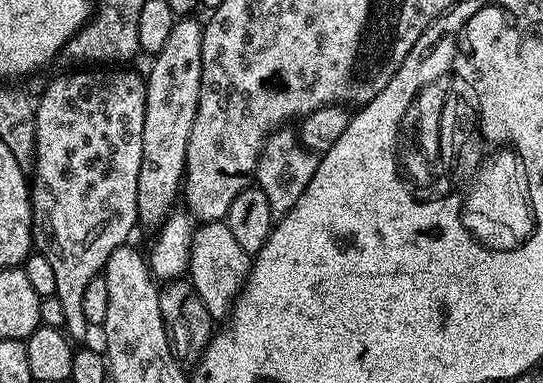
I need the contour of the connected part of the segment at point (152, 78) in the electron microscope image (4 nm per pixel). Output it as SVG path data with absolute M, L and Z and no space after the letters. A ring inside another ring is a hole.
M192 16L177 19L146 74L146 114L143 116L142 163L137 187L137 221L142 226L154 228L162 224L182 190L186 146L201 96L203 25L194 19Z

